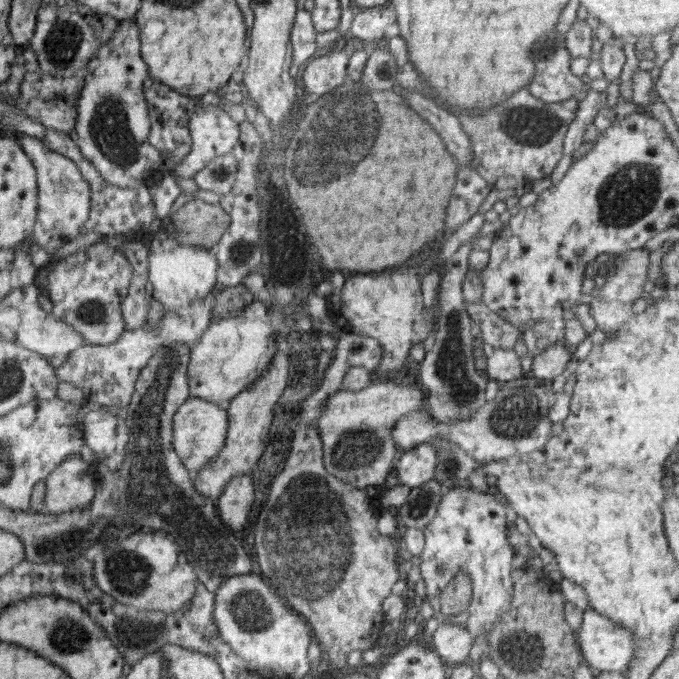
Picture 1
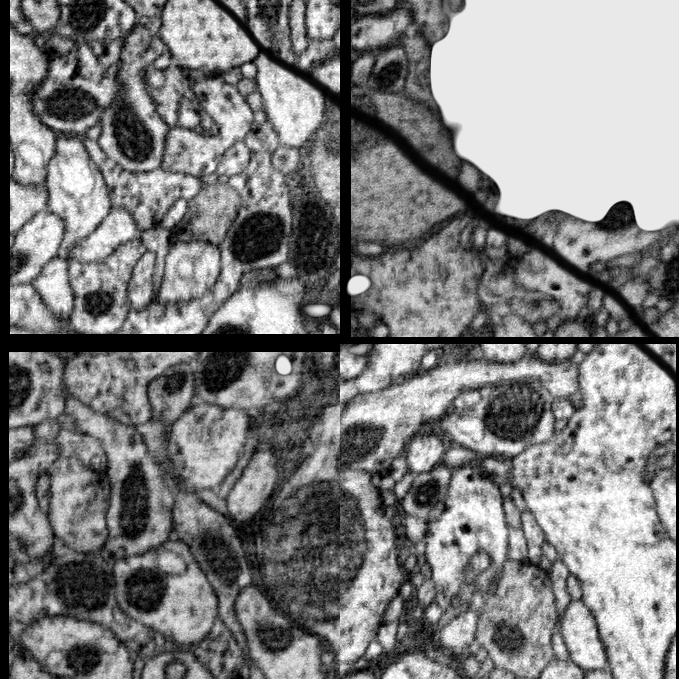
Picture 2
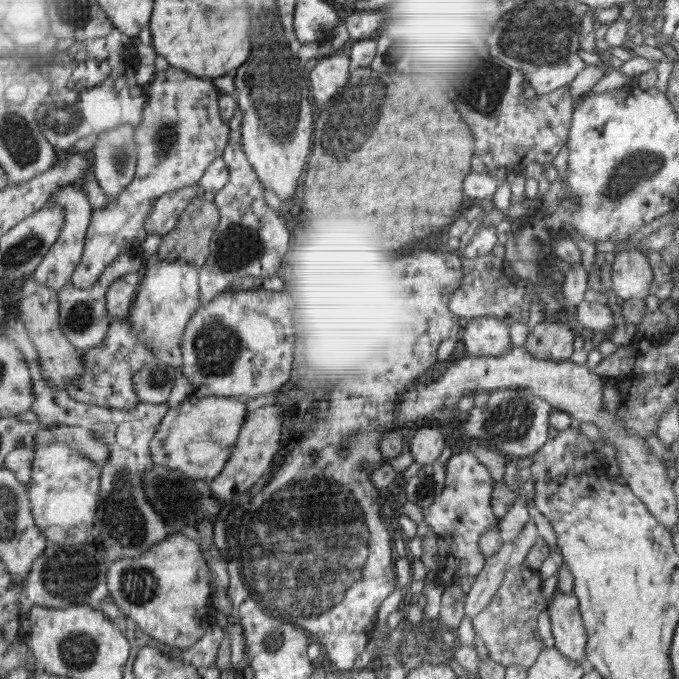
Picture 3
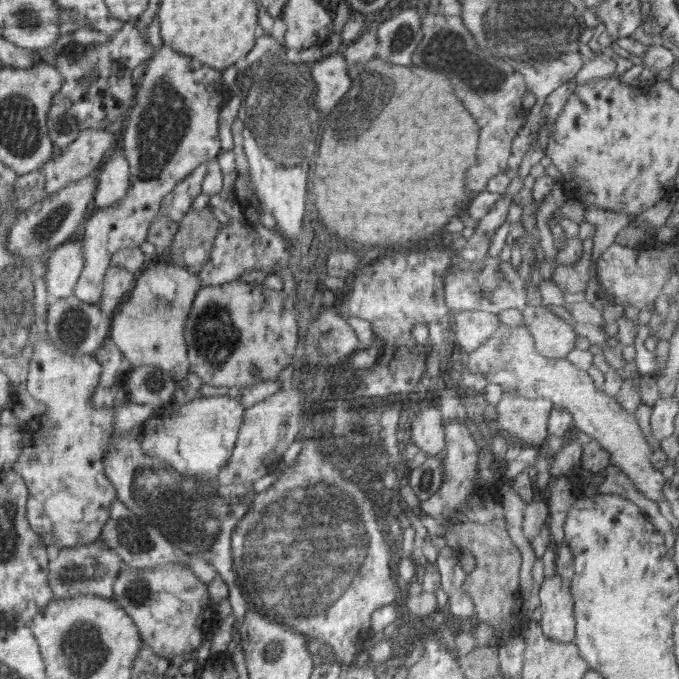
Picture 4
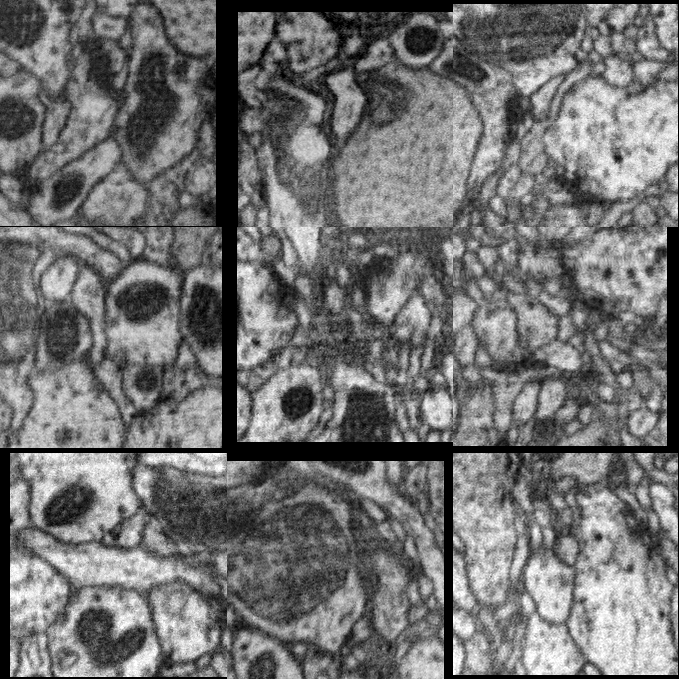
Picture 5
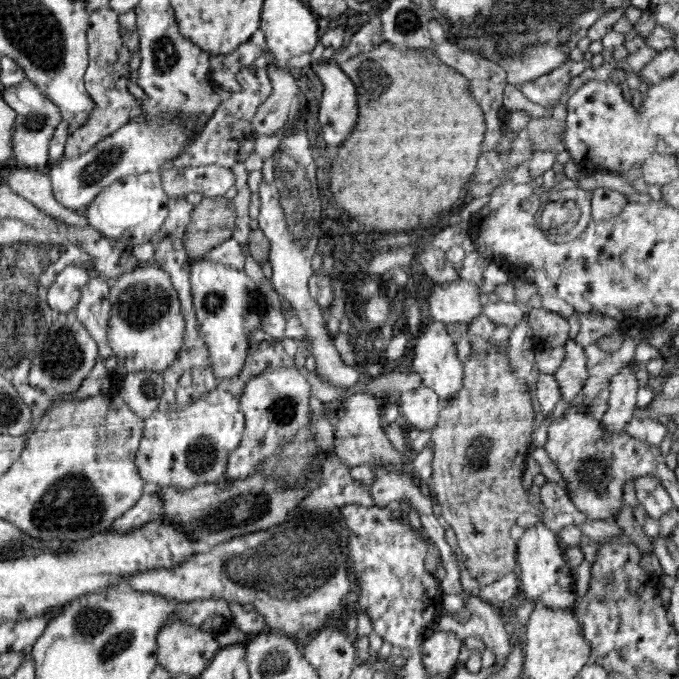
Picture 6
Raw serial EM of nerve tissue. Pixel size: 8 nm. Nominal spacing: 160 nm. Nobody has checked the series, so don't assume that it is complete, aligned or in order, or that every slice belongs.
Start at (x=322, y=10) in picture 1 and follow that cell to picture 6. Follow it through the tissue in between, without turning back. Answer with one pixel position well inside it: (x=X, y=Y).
(x=289, y=26)

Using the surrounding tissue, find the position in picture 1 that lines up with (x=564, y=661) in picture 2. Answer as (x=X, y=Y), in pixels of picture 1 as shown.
(x=563, y=663)

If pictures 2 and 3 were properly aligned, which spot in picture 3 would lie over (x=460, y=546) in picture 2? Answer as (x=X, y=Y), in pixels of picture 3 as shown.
(x=457, y=549)

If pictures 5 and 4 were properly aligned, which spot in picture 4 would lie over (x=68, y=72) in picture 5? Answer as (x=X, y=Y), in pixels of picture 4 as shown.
(x=79, y=73)

